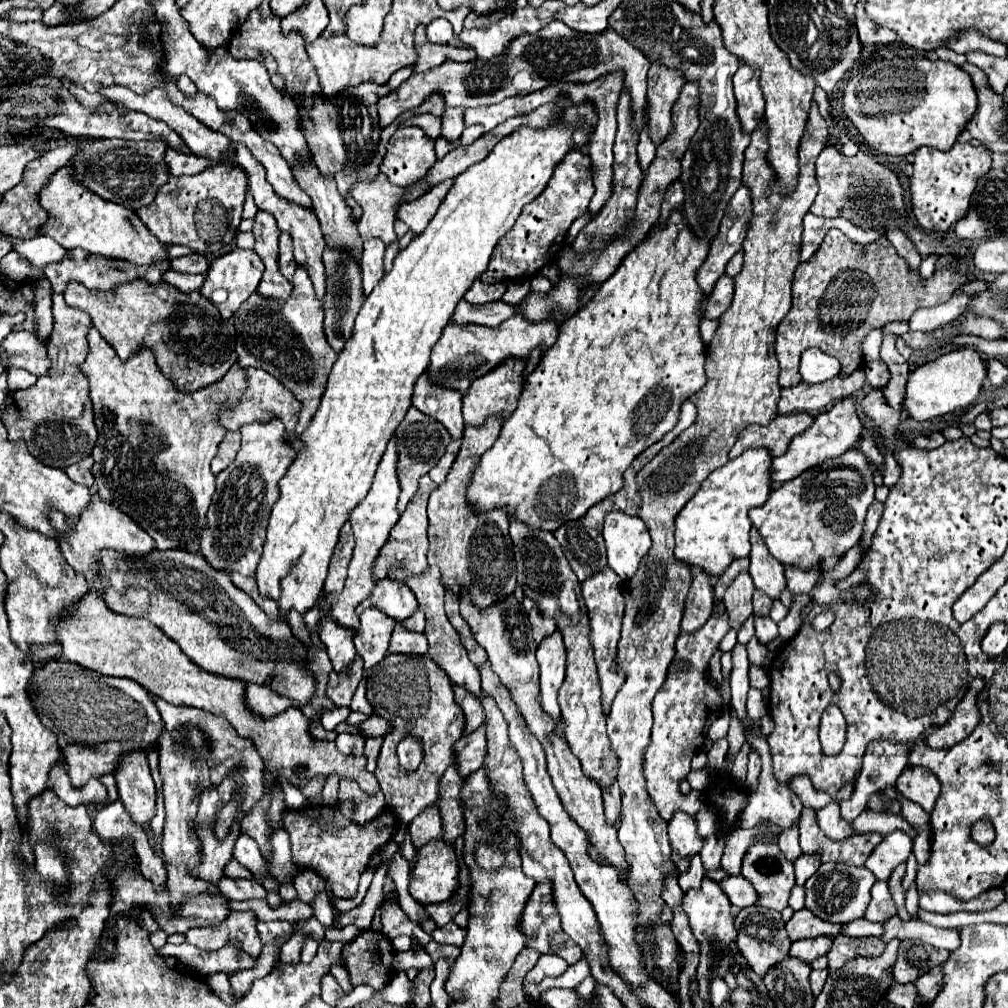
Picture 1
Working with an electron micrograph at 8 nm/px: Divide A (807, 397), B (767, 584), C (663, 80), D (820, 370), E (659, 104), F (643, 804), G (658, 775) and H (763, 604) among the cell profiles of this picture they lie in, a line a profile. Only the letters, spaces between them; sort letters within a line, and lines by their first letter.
A
B
C E
D
F
G
H

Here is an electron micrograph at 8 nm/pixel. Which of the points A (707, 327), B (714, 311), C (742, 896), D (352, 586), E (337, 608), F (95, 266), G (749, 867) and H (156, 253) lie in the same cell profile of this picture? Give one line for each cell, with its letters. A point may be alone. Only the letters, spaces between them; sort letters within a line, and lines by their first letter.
A
B
C
D E
F
G
H

